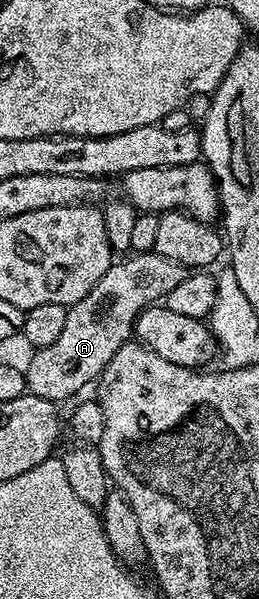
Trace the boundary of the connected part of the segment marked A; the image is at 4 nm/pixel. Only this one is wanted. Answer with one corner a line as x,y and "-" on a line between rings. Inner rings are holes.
132,253
124,258
128,257
129,259
124,259
121,263
120,260
113,262
106,269
106,273
102,273
98,285
94,285
94,289
90,289
86,297
68,307
62,337
58,337
54,345
46,345
31,352
32,360
24,371
31,394
42,397
45,401
61,401
60,399
68,399
71,395
78,394
87,383
95,384
104,374
114,353
118,353
118,349
122,349
122,345
133,338
136,318
144,312
144,308
167,300
170,289
174,289
174,285
179,285
181,281
186,281
190,274
190,268
178,261
170,261
170,257
155,253

